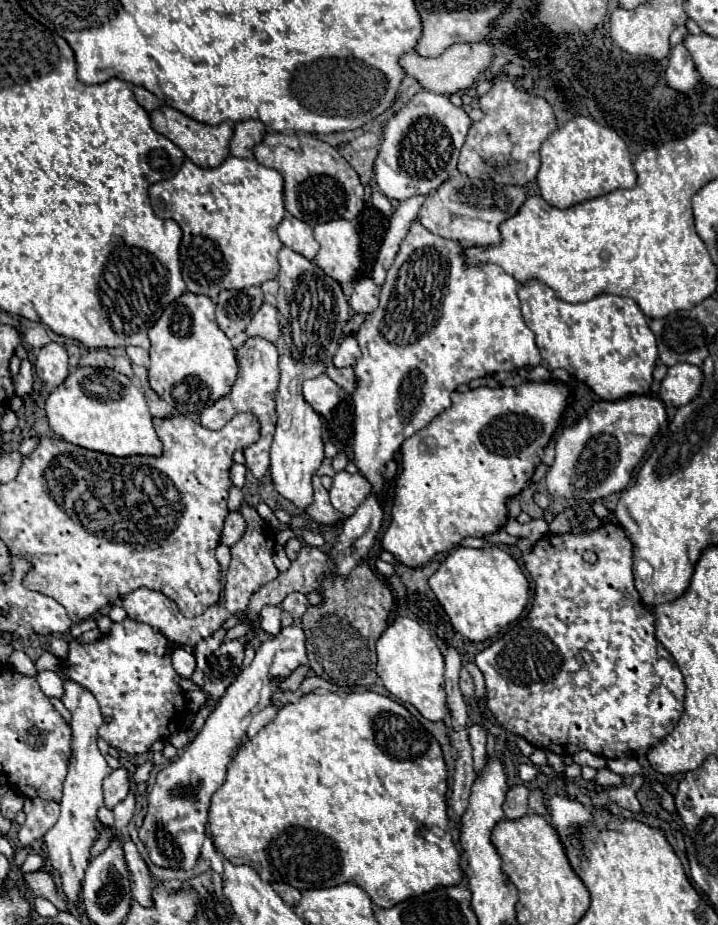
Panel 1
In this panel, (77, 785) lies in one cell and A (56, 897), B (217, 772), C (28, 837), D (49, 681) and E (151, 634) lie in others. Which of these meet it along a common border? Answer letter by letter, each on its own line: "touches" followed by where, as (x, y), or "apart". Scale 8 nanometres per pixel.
A: touches (63, 894)
B: apart
C: touches (54, 822)
D: touches (63, 689)
E: touches (94, 697)

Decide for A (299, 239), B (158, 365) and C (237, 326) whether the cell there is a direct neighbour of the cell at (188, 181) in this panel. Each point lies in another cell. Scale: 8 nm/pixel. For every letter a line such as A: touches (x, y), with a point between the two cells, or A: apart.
A: touches (277, 233)
B: touches (202, 295)
C: touches (236, 289)

